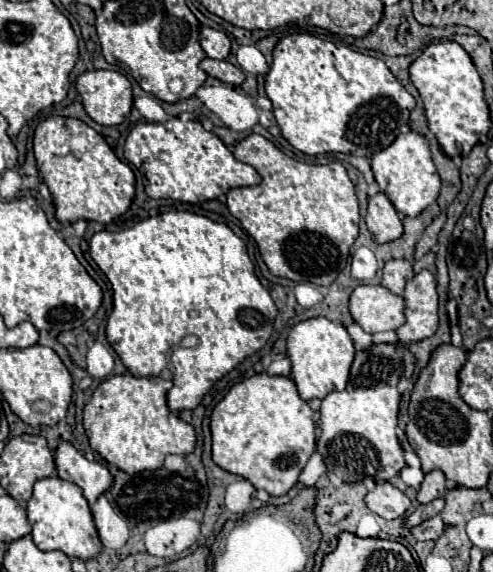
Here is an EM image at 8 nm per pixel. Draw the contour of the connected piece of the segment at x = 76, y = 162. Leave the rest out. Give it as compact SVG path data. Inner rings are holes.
M51 116L35 128L33 152L37 168L47 184L59 222L97 220L111 222L127 212L135 196L135 174L121 162L105 138L81 120Z

